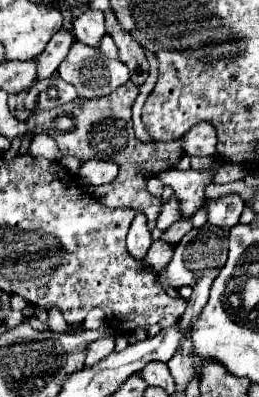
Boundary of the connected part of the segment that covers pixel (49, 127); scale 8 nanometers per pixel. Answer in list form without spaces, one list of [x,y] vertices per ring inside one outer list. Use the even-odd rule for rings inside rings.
[[[75,99],[67,105],[59,105],[49,111],[33,111],[31,117],[27,119],[27,125],[35,133],[47,133],[51,135],[59,151],[63,155],[75,155],[83,161],[87,159],[97,159],[97,161],[115,161],[121,167],[119,177],[109,184],[98,186],[95,197],[98,201],[110,208],[131,207],[147,217],[147,227],[149,231],[155,229],[159,209],[161,209],[161,199],[153,197],[151,193],[143,191],[145,177],[143,169],[149,169],[153,173],[161,173],[167,169],[173,169],[179,157],[183,157],[181,141],[171,141],[171,143],[141,143],[135,133],[133,133],[133,123],[131,121],[117,121],[105,117],[105,111],[99,111],[97,99],[85,101],[85,99]],[[77,127],[89,127],[89,129],[77,129]]]

